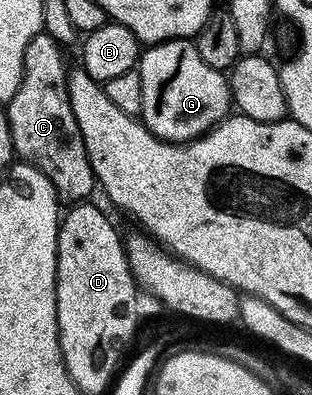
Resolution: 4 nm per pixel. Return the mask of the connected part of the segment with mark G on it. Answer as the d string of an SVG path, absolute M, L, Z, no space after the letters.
M169 39L166 43L146 46L139 56L139 70L143 81L140 122L164 143L189 143L207 134L230 114L229 80L199 57L196 42Z

